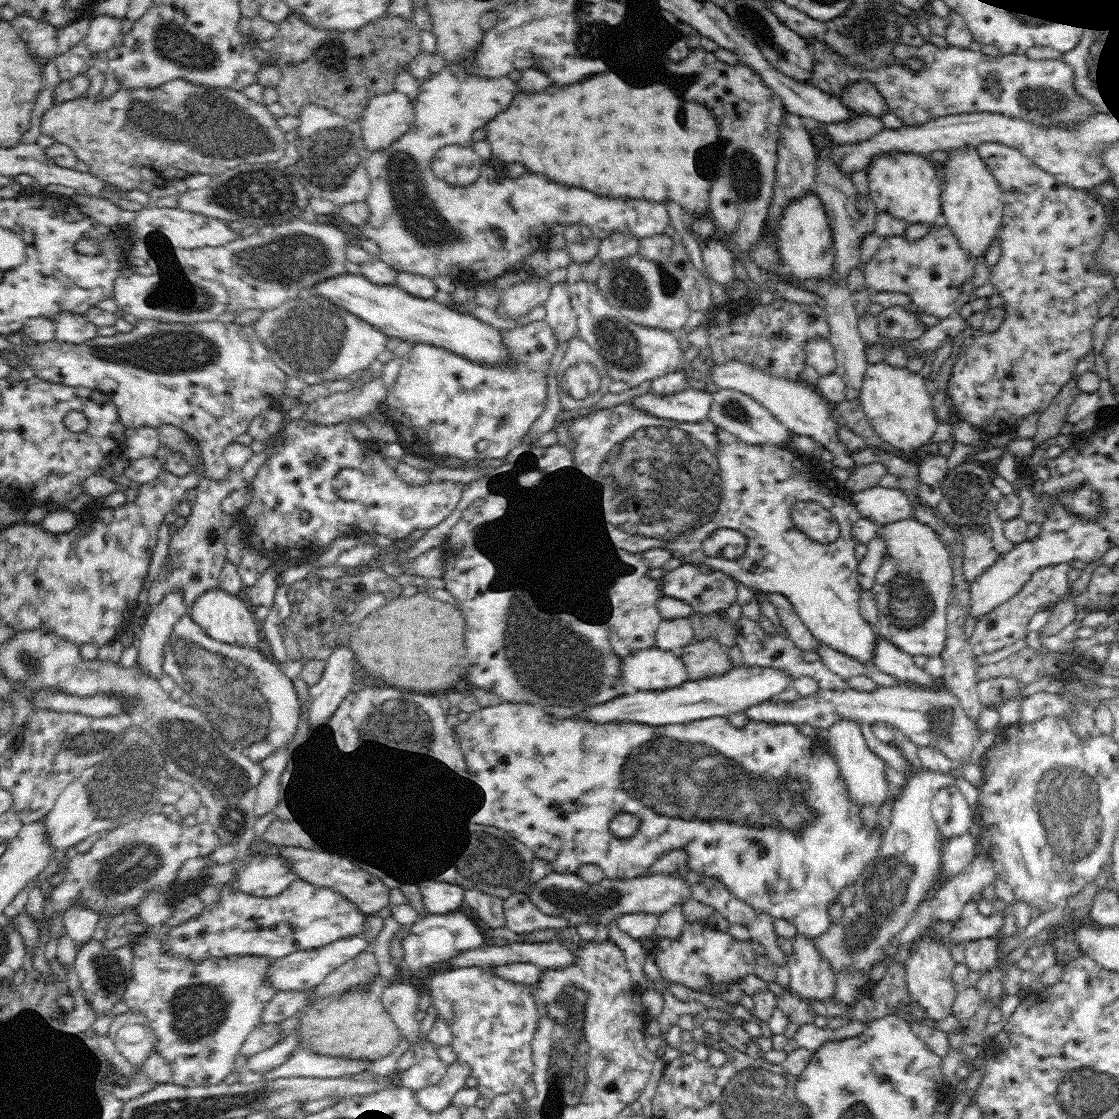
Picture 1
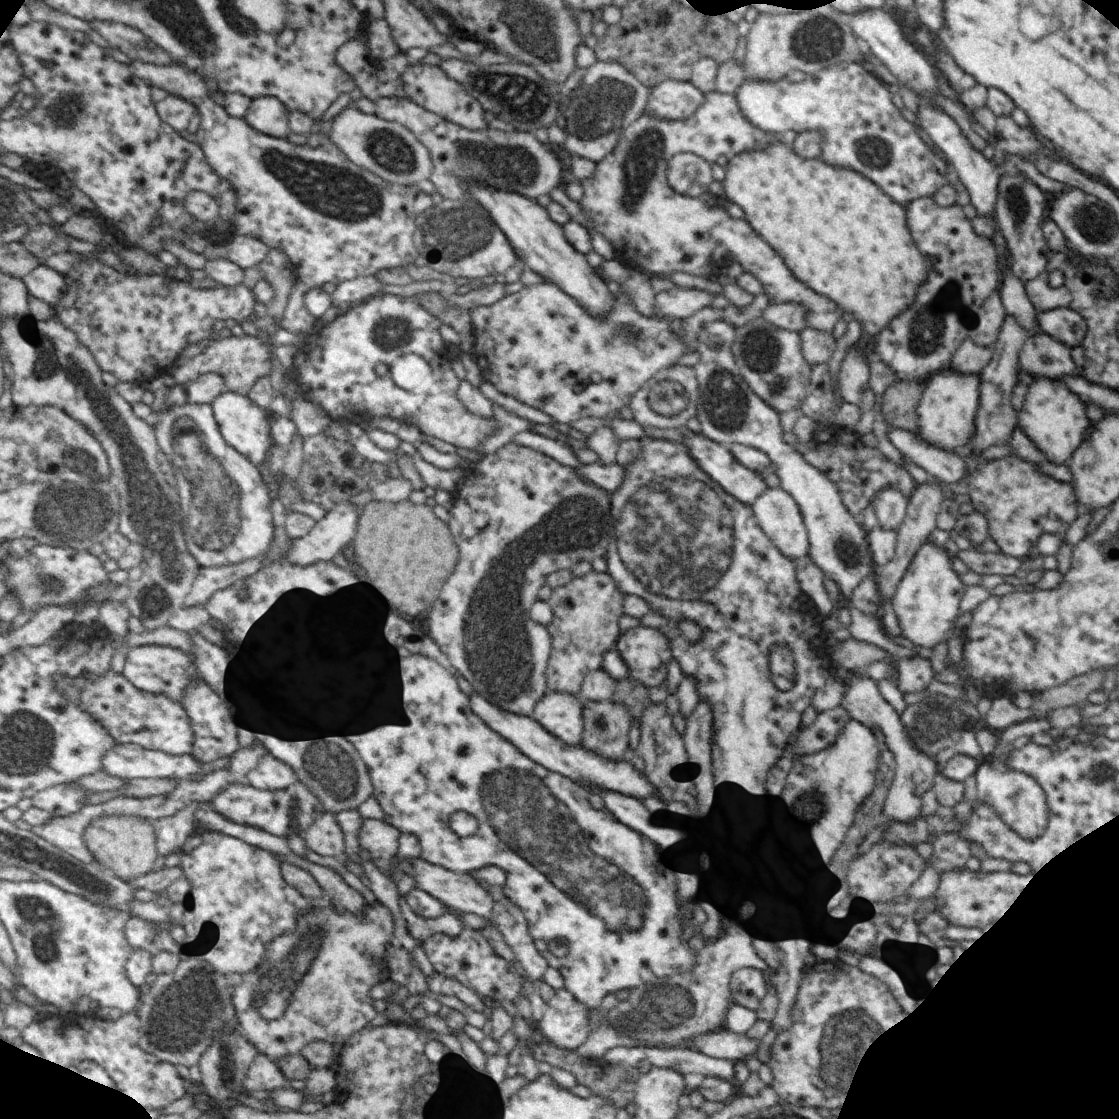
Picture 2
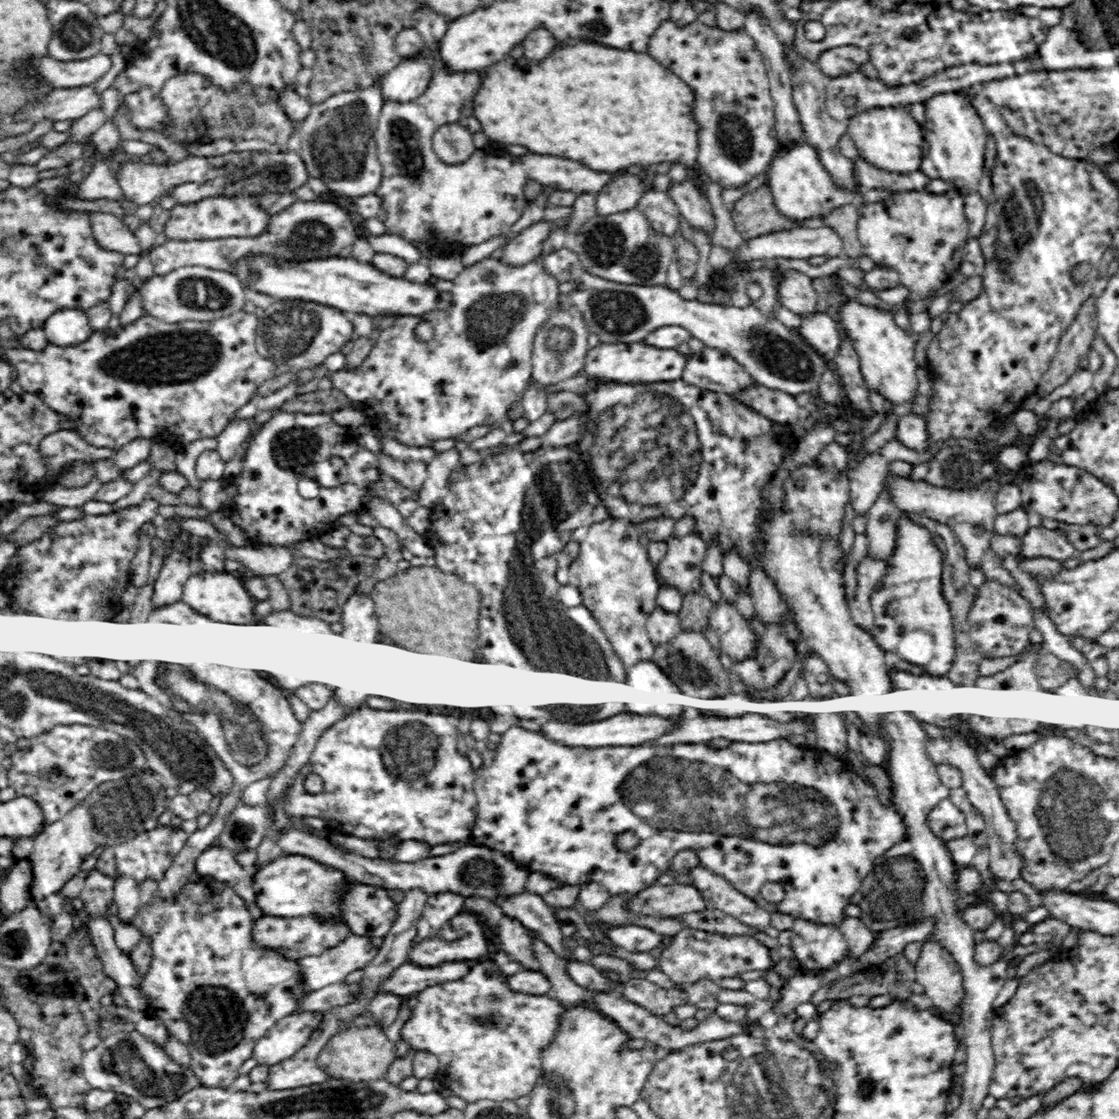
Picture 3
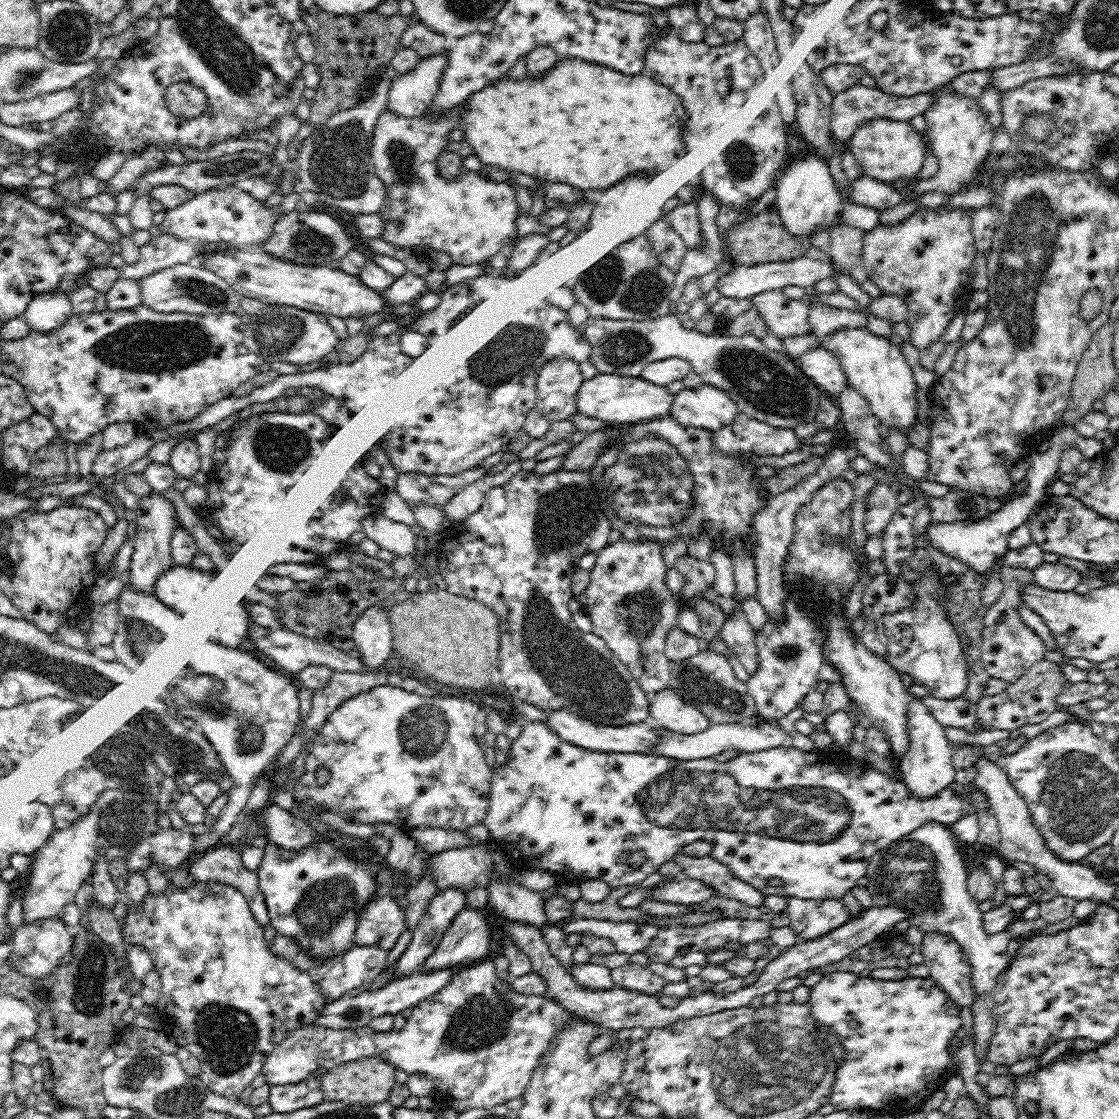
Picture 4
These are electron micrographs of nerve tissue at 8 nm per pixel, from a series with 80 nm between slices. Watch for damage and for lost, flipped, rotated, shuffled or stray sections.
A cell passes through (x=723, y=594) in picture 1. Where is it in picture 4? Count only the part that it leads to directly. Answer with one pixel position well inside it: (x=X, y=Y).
(x=698, y=575)

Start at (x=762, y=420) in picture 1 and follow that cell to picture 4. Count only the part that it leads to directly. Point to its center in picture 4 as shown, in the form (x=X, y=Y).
(x=706, y=407)

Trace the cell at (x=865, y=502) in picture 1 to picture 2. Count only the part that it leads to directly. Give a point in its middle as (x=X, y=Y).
(x=915, y=772)

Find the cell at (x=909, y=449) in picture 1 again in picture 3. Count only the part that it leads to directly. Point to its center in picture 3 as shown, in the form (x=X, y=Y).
(x=886, y=354)

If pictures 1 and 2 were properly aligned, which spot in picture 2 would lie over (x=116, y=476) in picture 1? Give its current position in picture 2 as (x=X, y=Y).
(x=203, y=268)

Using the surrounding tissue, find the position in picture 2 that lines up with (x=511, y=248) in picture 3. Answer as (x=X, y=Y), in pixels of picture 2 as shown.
(x=681, y=289)

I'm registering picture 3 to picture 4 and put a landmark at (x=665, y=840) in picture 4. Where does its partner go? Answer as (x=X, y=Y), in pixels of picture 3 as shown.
(x=659, y=836)

